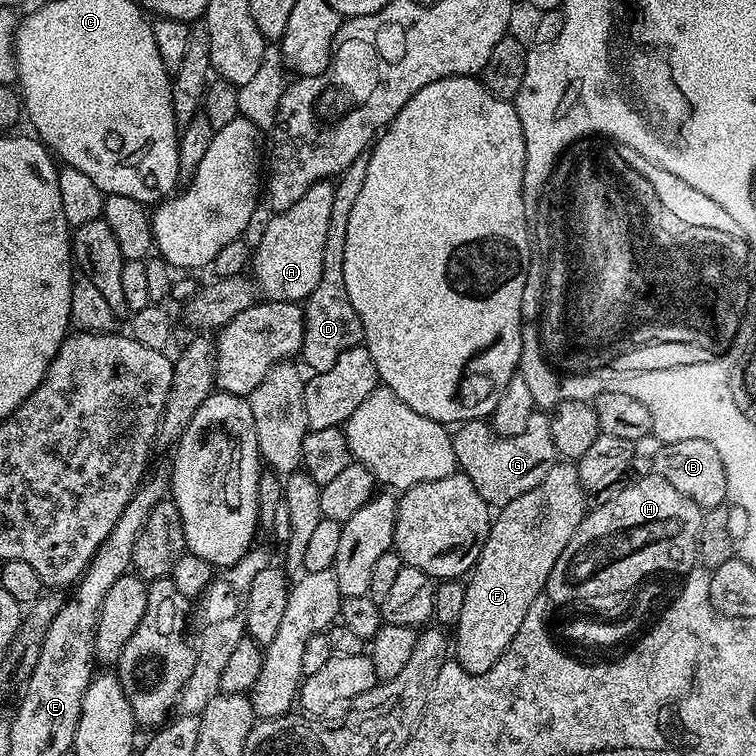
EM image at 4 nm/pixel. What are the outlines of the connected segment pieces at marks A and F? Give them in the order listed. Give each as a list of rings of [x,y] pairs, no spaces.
[[[331,183],[310,186],[294,206],[271,217],[262,242],[254,249],[250,276],[259,295],[265,300],[303,302],[318,287],[322,278],[322,262],[326,258],[326,234],[330,230],[330,210],[335,190]]]
[[[558,462],[534,486],[534,490],[526,490],[514,502],[503,505],[495,513],[492,526],[488,530],[488,537],[476,559],[476,567],[470,573],[466,584],[466,602],[462,602],[462,618],[454,625],[454,660],[470,674],[486,674],[498,658],[514,642],[514,634],[528,619],[531,608],[537,607],[539,596],[542,596],[546,582],[550,578],[550,570],[554,570],[554,562],[558,562],[558,554],[566,550],[566,542],[574,538],[578,526],[586,515],[586,493],[580,484],[580,475],[576,464],[572,462]]]

